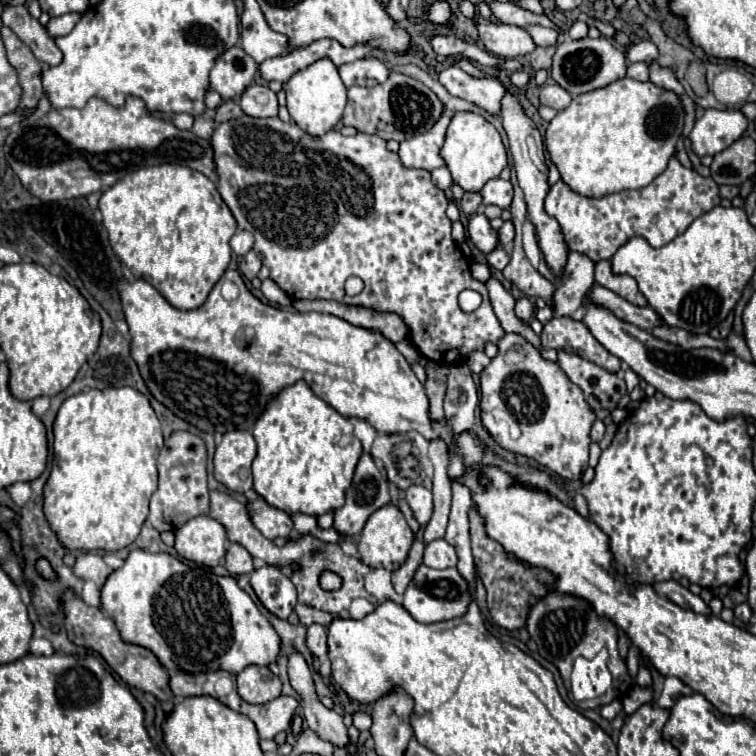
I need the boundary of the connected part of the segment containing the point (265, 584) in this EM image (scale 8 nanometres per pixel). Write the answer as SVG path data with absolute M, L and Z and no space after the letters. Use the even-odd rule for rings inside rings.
M262 566L252 572L250 584L262 606L274 616L286 620L296 606L296 588L292 580L276 566Z

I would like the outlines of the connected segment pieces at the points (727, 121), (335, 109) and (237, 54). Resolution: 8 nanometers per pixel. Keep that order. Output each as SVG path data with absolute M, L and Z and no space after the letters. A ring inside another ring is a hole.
M708 108L690 132L690 148L696 156L714 156L726 150L734 140L738 140L748 126L746 116L740 110L716 110Z
M320 58L320 60L312 62L312 66L298 70L284 84L284 92L288 96L288 112L290 112L292 120L304 132L308 132L312 136L326 134L342 118L342 112L346 106L346 86L344 86L344 82L342 82L342 78L330 58Z
M240 46L228 48L210 70L210 90L218 92L222 100L240 96L252 82L258 64L244 54Z

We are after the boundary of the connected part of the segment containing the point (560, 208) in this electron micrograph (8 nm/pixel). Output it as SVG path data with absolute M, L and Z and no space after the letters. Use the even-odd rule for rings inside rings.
M674 156L666 170L646 188L622 190L604 198L580 196L560 180L550 188L544 210L558 220L568 250L576 250L592 262L600 262L610 260L632 234L644 236L652 248L660 248L680 236L700 214L710 212L718 204L718 184L712 178L700 176L692 168L684 168Z

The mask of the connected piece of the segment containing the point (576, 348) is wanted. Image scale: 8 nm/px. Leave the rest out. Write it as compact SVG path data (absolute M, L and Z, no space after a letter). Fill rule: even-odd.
M568 316L564 318L552 318L544 324L544 330L540 334L542 346L546 350L566 350L570 354L578 354L604 370L616 374L620 370L620 360L612 356L596 338L592 332L584 326L584 322L576 322Z

